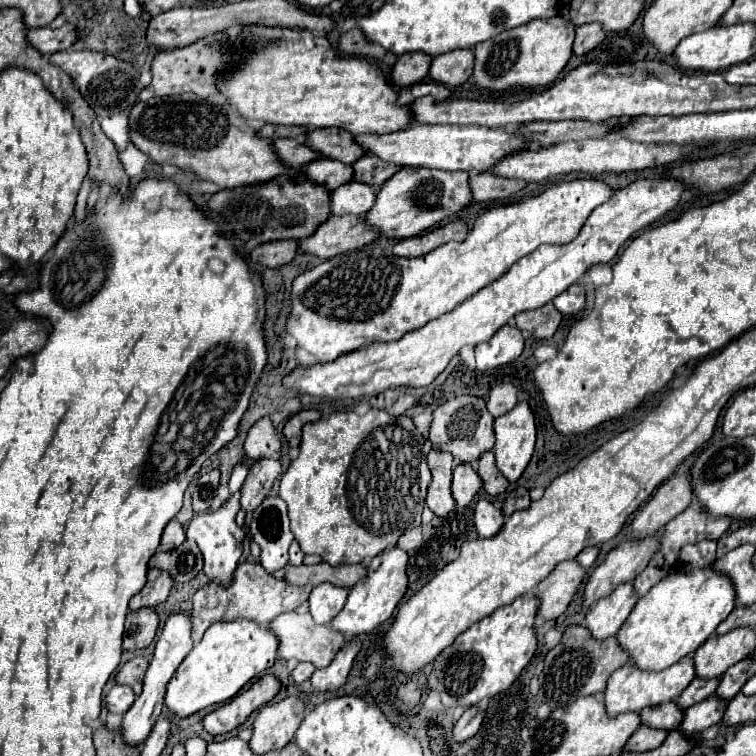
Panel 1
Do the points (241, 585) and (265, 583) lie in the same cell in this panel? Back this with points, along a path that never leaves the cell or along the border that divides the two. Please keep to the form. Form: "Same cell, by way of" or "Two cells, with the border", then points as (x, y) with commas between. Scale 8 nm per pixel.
Same cell, by way of (253, 585)

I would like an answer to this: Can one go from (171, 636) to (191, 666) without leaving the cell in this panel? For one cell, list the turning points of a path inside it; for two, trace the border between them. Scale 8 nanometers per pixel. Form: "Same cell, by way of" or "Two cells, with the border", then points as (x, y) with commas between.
Two cells, with the border (165, 709), (164, 701), (168, 683), (179, 669), (181, 662), (193, 650), (194, 645)

